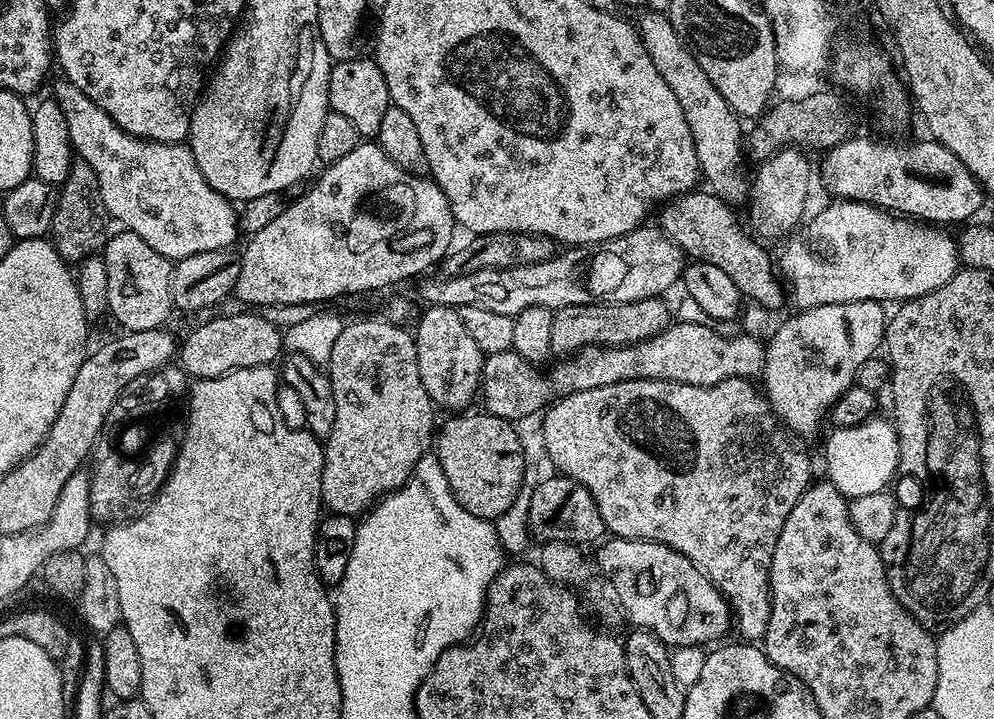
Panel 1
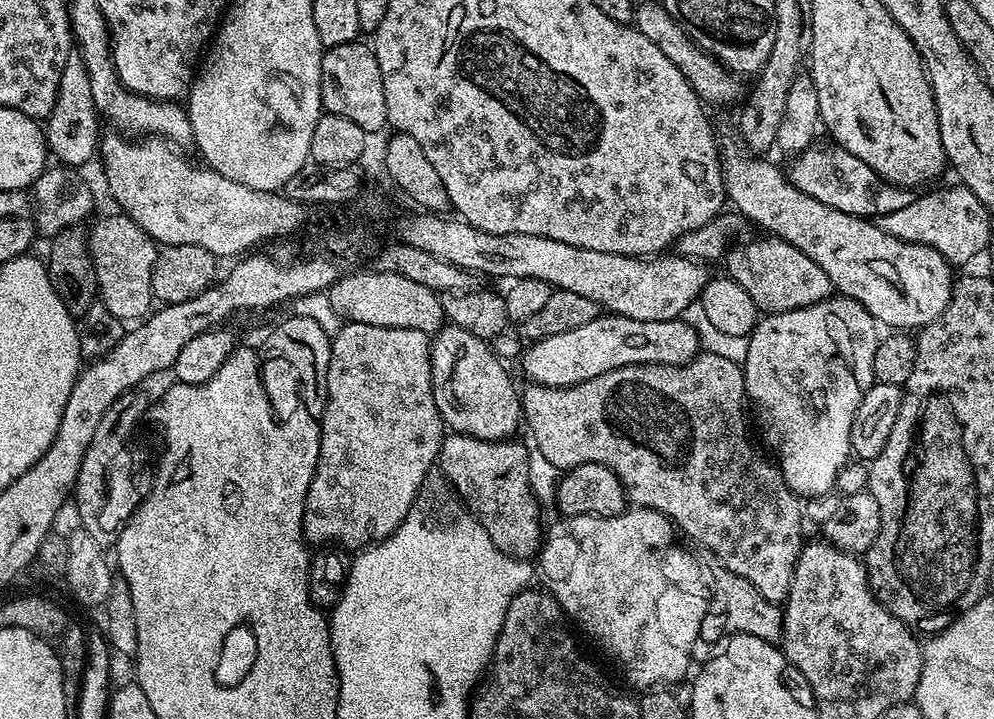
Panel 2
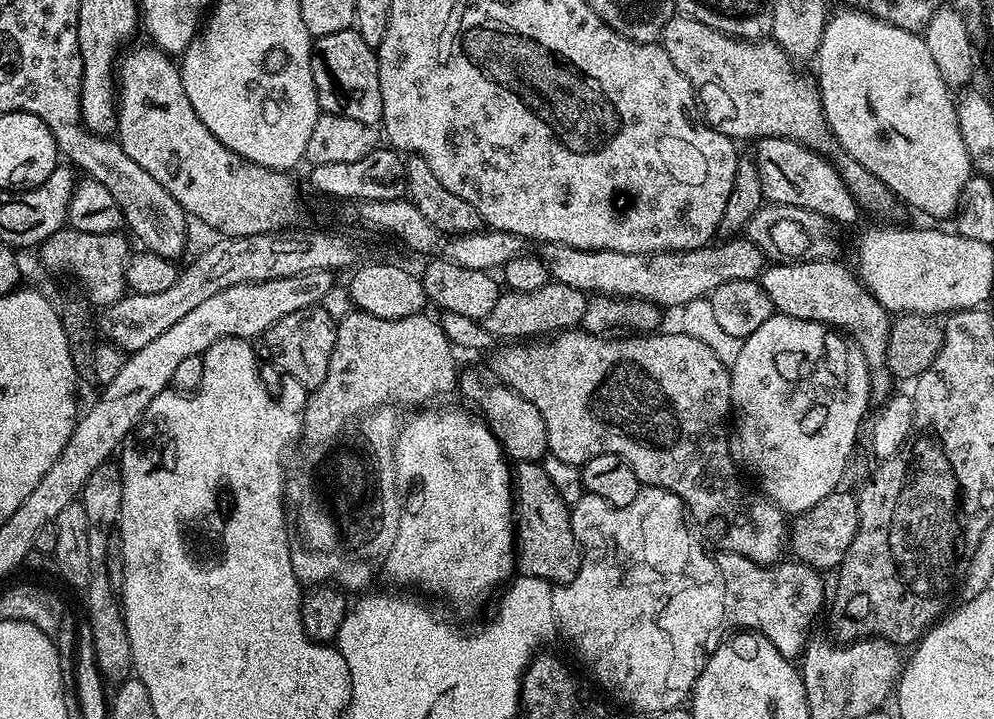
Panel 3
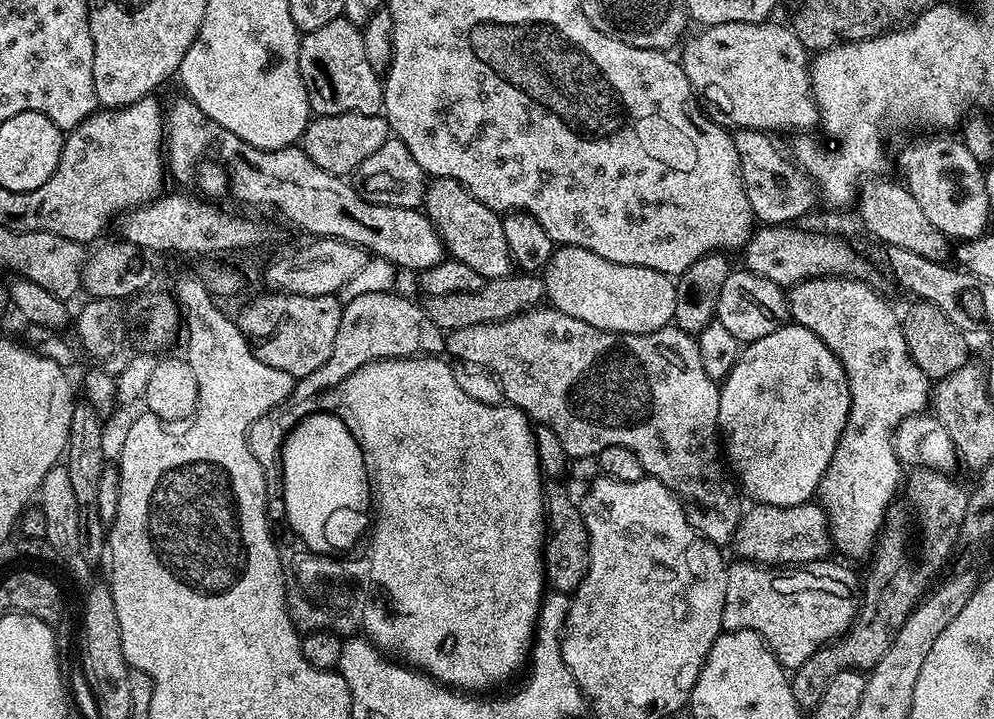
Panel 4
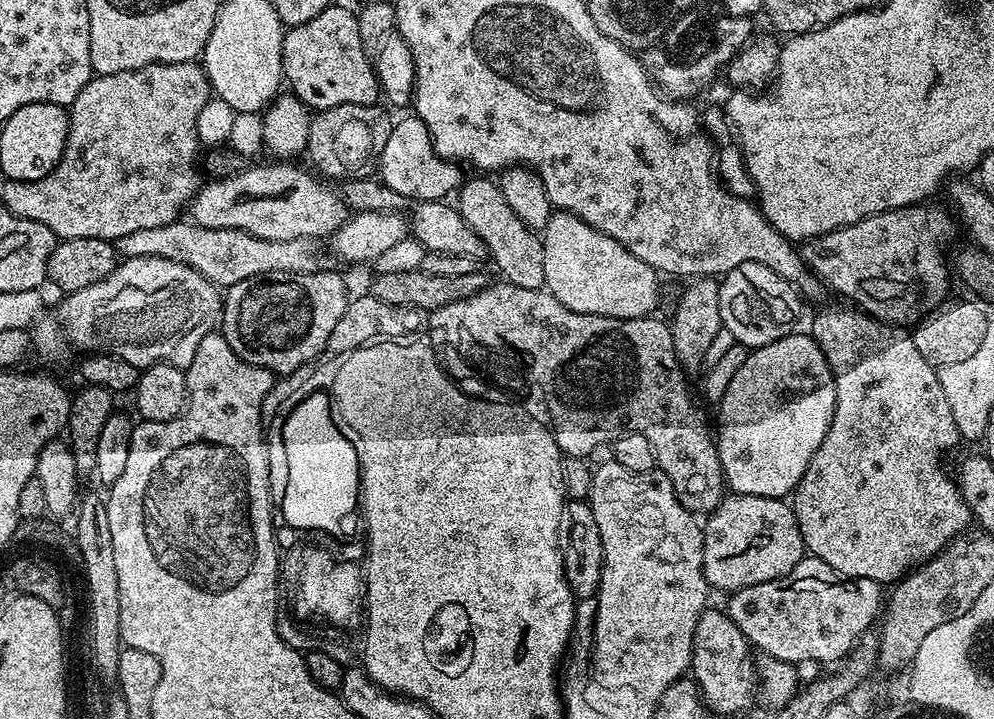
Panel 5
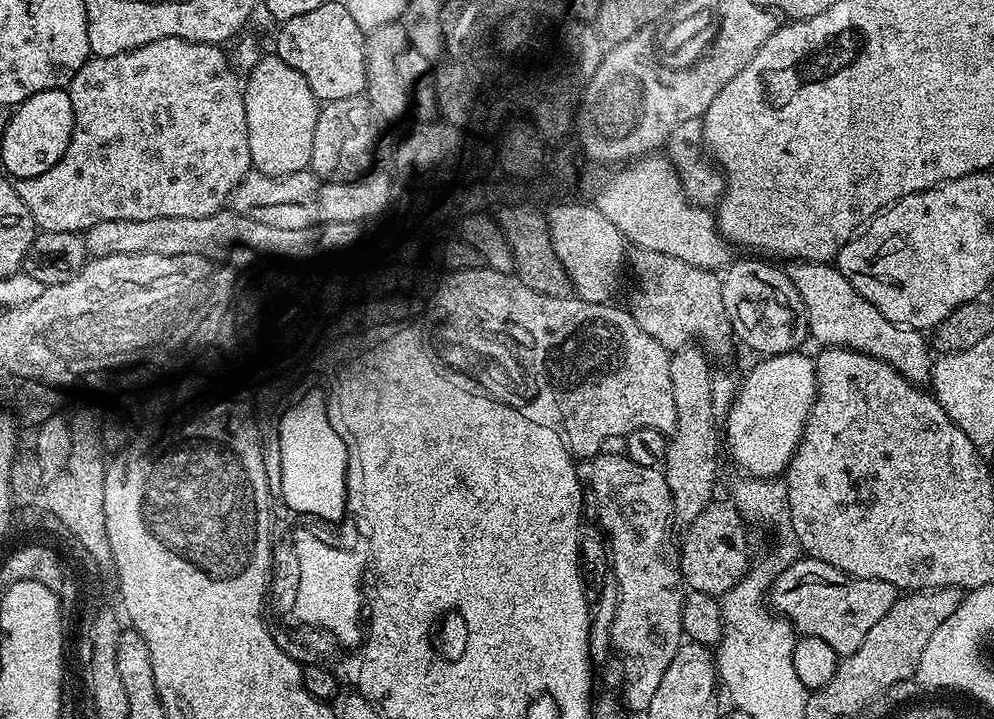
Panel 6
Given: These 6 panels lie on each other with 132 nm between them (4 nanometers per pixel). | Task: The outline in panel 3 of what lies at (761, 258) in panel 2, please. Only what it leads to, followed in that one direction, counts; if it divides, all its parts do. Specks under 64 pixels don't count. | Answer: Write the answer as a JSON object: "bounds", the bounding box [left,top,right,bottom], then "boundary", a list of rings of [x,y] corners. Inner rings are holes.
{"bounds":[758,260,890,398],"boundary":[[[811,260],[810,262],[798,262],[797,264],[772,262],[760,273],[758,282],[766,290],[773,309],[779,315],[827,324],[829,328],[835,328],[855,340],[857,346],[862,350],[864,360],[868,364],[872,391],[877,397],[880,395],[880,398],[884,398],[890,392],[890,389],[888,389],[890,373],[886,367],[890,313],[882,306],[882,302],[878,302],[878,298],[874,298],[874,294],[870,294],[867,286],[854,275],[853,269],[851,267],[848,268],[843,268],[840,262],[836,260]]]}

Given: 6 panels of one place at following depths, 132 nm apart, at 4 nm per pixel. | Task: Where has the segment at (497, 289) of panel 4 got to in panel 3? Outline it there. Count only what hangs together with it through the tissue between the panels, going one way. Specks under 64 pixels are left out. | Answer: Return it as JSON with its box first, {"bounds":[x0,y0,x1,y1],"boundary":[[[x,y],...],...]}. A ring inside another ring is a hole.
{"bounds":[482,282,589,342],"boundary":[[[549,282],[542,290],[529,292],[501,291],[494,310],[486,314],[482,325],[500,342],[524,342],[529,338],[544,338],[565,330],[576,330],[583,325],[589,297],[574,286]]]}

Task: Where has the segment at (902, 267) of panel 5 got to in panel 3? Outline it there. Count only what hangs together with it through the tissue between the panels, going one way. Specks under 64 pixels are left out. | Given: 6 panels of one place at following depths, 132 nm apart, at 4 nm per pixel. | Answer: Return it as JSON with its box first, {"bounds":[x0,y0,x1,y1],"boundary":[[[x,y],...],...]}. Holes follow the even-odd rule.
{"bounds":[538,238,766,310],"boundary":[[[733,238],[716,242],[711,246],[695,248],[689,252],[654,252],[651,256],[622,254],[610,250],[583,252],[581,248],[571,248],[565,244],[547,242],[541,243],[539,248],[538,255],[544,261],[544,265],[548,267],[549,277],[557,284],[574,286],[586,294],[599,294],[601,297],[627,298],[629,301],[644,300],[664,310],[667,308],[680,310],[685,304],[695,299],[707,297],[715,288],[726,282],[756,280],[766,267],[764,253],[758,250],[758,246],[754,246],[754,242],[750,242],[746,238]]]}

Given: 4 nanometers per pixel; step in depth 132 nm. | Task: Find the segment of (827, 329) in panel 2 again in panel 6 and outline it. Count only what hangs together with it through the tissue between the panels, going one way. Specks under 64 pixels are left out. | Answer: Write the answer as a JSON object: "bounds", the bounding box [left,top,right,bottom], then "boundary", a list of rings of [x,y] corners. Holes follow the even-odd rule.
{"bounds":[722,351,816,478],"boundary":[[[803,351],[783,352],[777,356],[764,356],[748,372],[745,380],[738,384],[736,401],[730,406],[722,432],[726,437],[726,452],[740,468],[745,468],[752,478],[776,478],[787,469],[794,450],[804,433],[804,423],[816,401],[816,366],[811,355],[803,356]]]}

